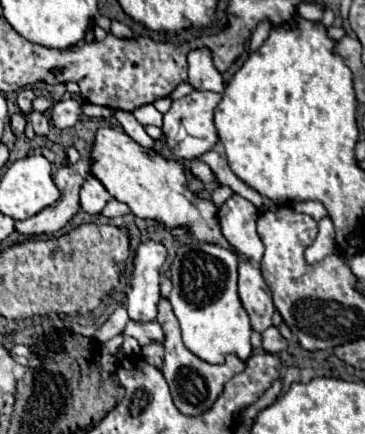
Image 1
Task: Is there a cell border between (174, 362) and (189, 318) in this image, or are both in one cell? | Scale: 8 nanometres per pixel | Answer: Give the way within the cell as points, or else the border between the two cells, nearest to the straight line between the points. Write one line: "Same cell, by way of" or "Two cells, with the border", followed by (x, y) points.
Two cells, with the border (169, 299), (173, 313), (175, 313), (180, 323), (183, 343), (191, 353), (197, 355), (199, 359), (212, 364), (223, 364), (229, 355), (235, 355)

